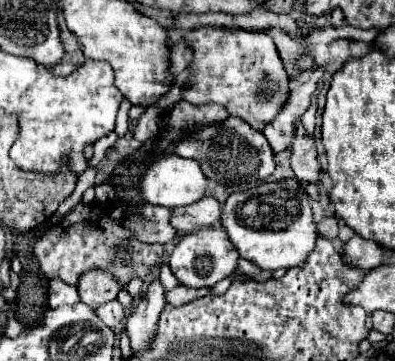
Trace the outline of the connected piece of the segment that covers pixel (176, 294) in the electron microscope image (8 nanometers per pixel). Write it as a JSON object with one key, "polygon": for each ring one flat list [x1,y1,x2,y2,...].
{"polygon":[[174,287,172,291,166,293,166,301,170,305,180,305,182,301,192,301,192,299,200,299,204,297,206,293,210,293,208,287,202,287,202,289,188,289,188,287]]}

